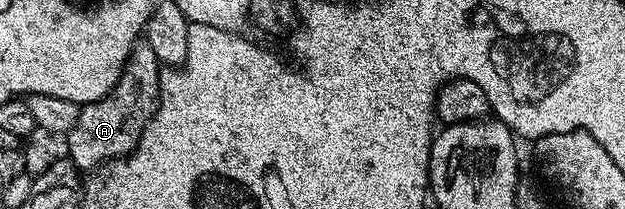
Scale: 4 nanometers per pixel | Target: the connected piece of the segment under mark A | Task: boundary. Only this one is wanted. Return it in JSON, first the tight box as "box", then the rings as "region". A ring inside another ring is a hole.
{"box":[64,41,160,169],"region":[[[145,41],[135,43],[122,67],[114,88],[103,99],[85,104],[79,110],[76,125],[64,137],[65,154],[79,169],[97,169],[112,159],[120,159],[130,154],[142,130],[154,116],[158,108],[158,77],[160,64],[152,45]]]}

